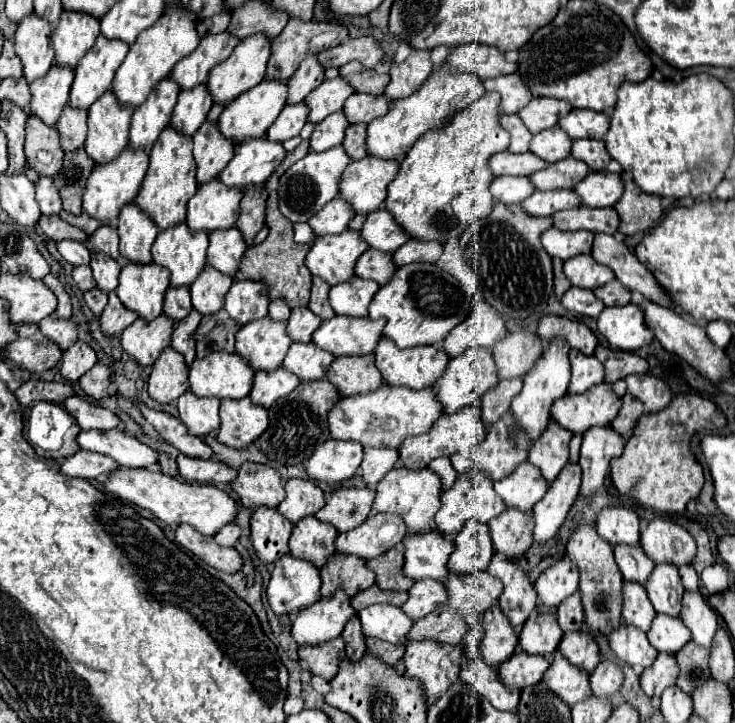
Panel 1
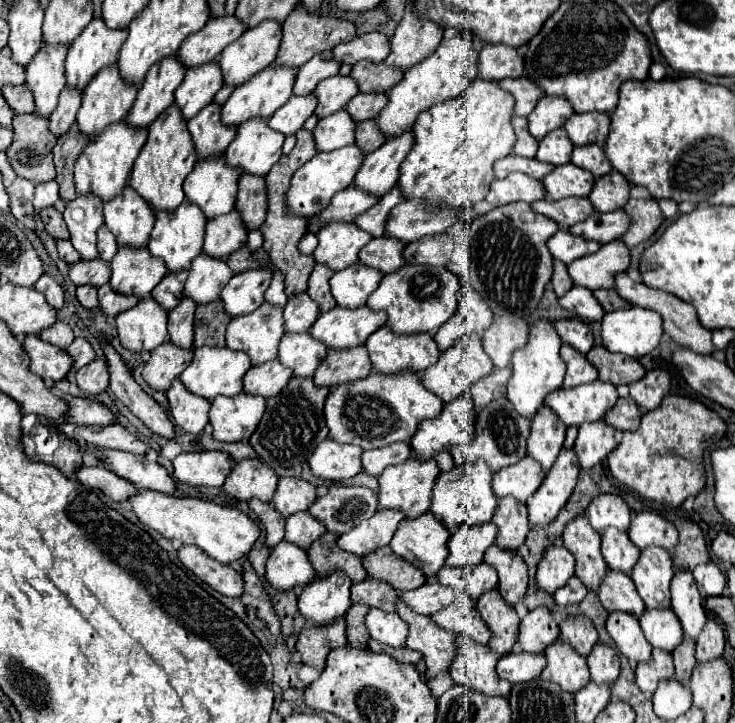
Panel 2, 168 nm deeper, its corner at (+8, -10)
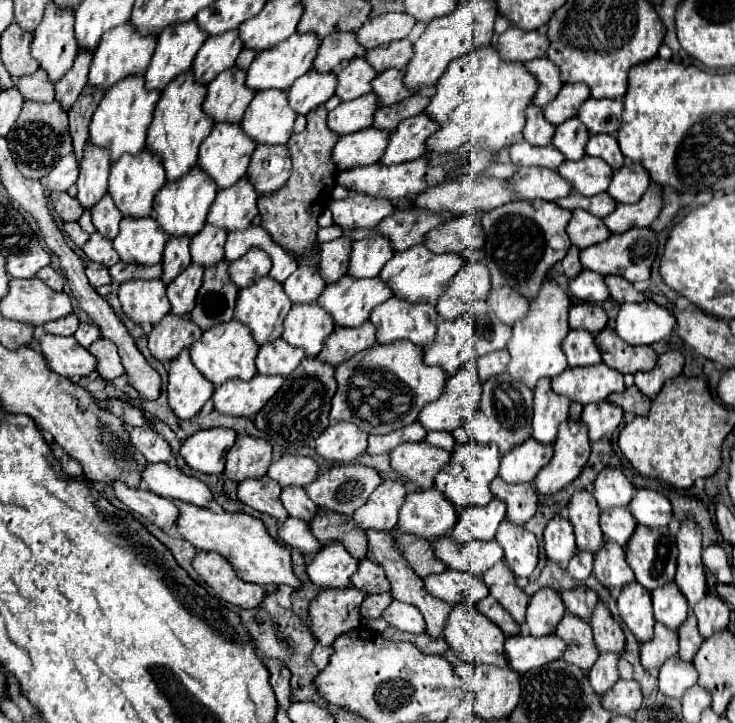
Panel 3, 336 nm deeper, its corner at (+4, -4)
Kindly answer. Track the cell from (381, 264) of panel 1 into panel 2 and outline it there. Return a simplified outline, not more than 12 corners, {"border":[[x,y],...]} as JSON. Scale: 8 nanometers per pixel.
{"border":[[373,238],[361,248],[359,262],[383,274],[405,264],[401,250],[407,244]]}

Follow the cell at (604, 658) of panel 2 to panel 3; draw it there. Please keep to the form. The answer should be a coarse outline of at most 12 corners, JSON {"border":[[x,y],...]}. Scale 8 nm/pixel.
{"border":[[605,604],[593,612],[599,654],[621,654],[625,634]]}

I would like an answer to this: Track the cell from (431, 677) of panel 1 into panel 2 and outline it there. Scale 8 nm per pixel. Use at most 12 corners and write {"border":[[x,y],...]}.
{"border":[[401,598],[395,612],[409,624],[405,646],[423,652],[427,678],[449,670],[455,636]]}

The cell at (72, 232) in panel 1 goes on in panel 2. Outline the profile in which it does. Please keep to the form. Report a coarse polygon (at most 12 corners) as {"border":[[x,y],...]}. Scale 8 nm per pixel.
{"border":[[55,206],[39,212],[45,230],[57,240],[69,240],[63,214]]}

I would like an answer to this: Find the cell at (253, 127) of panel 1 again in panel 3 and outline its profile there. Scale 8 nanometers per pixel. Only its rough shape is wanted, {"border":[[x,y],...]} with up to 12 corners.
{"border":[[293,34],[255,58],[245,86],[289,90],[311,70],[319,40]]}

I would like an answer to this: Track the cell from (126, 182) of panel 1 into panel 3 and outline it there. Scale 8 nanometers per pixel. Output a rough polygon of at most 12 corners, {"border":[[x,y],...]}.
{"border":[[143,76],[117,82],[89,126],[111,164],[137,156],[159,94]]}

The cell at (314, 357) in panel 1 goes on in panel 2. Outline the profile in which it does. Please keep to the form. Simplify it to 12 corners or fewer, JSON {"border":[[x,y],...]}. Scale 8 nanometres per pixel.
{"border":[[285,332],[279,360],[295,376],[313,376],[327,356],[309,332]]}

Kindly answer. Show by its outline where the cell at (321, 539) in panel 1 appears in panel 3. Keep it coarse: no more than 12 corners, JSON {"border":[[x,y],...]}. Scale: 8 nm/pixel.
{"border":[[303,488],[283,490],[281,502],[289,516],[311,522],[319,506]]}

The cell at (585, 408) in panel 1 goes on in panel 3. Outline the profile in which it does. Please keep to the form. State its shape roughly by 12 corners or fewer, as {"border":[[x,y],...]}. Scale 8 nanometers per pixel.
{"border":[[605,366],[563,370],[553,392],[581,406],[625,390],[623,374]]}

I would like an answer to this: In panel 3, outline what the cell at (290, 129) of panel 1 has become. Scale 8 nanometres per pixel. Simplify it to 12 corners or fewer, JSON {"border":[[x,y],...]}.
{"border":[[335,72],[303,74],[287,92],[299,116],[335,92]]}

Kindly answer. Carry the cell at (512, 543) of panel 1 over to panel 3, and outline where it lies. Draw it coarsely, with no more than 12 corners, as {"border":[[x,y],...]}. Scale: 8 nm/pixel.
{"border":[[495,478],[493,496],[507,504],[507,520],[523,526],[537,512],[531,484]]}

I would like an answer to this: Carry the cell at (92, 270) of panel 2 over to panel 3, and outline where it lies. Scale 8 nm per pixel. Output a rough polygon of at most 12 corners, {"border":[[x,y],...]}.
{"border":[[97,232],[83,246],[91,262],[107,268],[119,262],[107,238]]}

